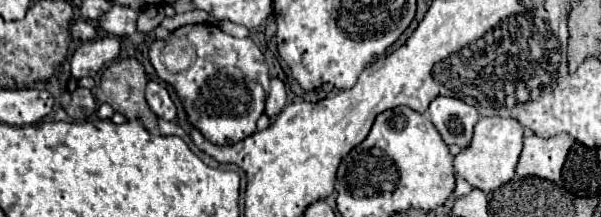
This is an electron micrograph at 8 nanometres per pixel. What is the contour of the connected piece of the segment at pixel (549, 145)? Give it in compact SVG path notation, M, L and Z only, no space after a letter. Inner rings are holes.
M567 134L553 138L527 136L523 144L523 152L517 164L517 176L539 176L545 180L559 180L569 148L573 146L573 138Z

